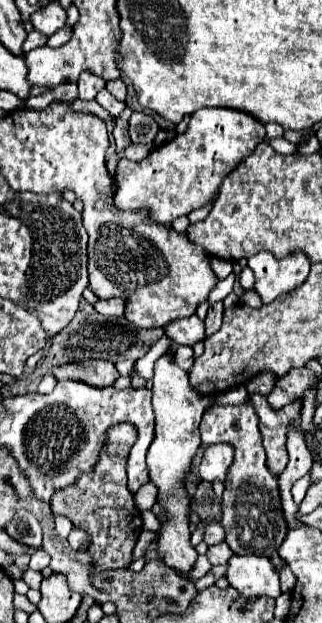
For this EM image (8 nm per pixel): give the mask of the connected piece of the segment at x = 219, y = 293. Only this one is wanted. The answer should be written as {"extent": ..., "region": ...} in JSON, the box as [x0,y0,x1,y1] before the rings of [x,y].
{"extent":[210,273,236,303],"region":[[[232,273],[232,275],[228,275],[226,279],[222,279],[222,283],[218,283],[218,287],[210,293],[210,303],[214,303],[214,301],[220,301],[220,299],[224,299],[230,291],[232,291],[232,285],[234,285],[234,281],[236,281],[236,275]]]}

